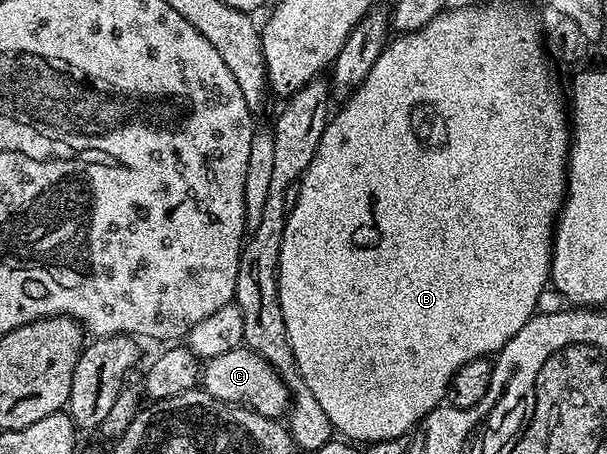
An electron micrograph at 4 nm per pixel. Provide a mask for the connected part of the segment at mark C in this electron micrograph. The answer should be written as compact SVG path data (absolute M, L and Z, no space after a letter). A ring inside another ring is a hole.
M245 347L209 358L201 366L200 385L216 399L232 405L245 405L247 409L255 409L265 417L285 418L292 404L290 388L283 383L282 376L261 355Z

